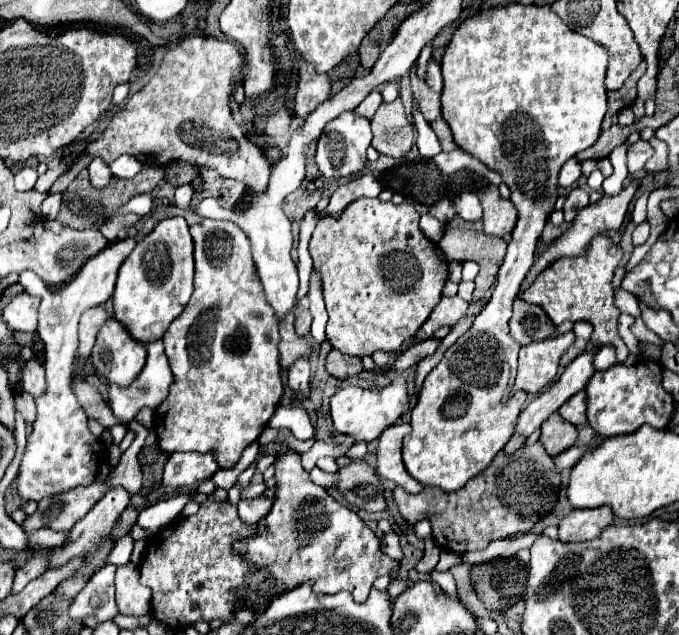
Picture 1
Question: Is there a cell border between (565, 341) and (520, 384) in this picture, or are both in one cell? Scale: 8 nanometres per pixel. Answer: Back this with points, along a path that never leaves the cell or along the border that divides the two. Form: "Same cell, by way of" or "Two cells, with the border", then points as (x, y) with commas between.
Same cell, by way of (530, 358)

